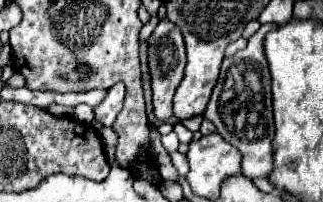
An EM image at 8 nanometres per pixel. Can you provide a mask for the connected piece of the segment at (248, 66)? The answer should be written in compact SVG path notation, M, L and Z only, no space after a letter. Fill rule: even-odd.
M261 25L261 29L247 41L247 47L237 51L233 57L225 57L221 65L221 73L239 73L237 75L237 87L235 97L227 101L221 107L221 77L213 89L211 101L205 109L205 119L213 121L217 127L217 133L229 141L233 147L237 147L243 155L241 161L241 173L249 179L255 177L269 177L273 171L273 147L271 141L275 137L275 125L273 125L273 111L271 111L271 75L269 65L263 53L263 37L275 29L277 25Z

